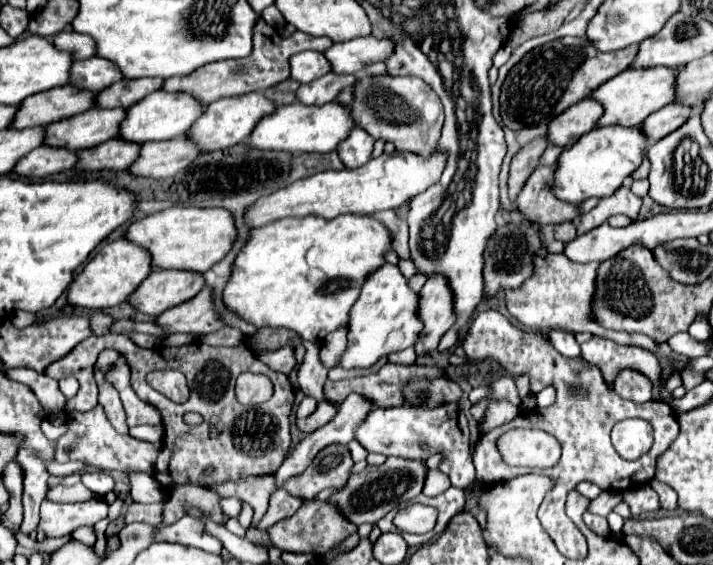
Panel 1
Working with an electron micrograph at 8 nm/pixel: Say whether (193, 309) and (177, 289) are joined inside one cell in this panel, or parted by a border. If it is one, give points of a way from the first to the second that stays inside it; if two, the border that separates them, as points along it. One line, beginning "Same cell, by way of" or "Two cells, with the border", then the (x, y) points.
Two cells, with the border (156, 317), (168, 310), (169, 307), (174, 307), (182, 304), (182, 302), (191, 300), (205, 287)

